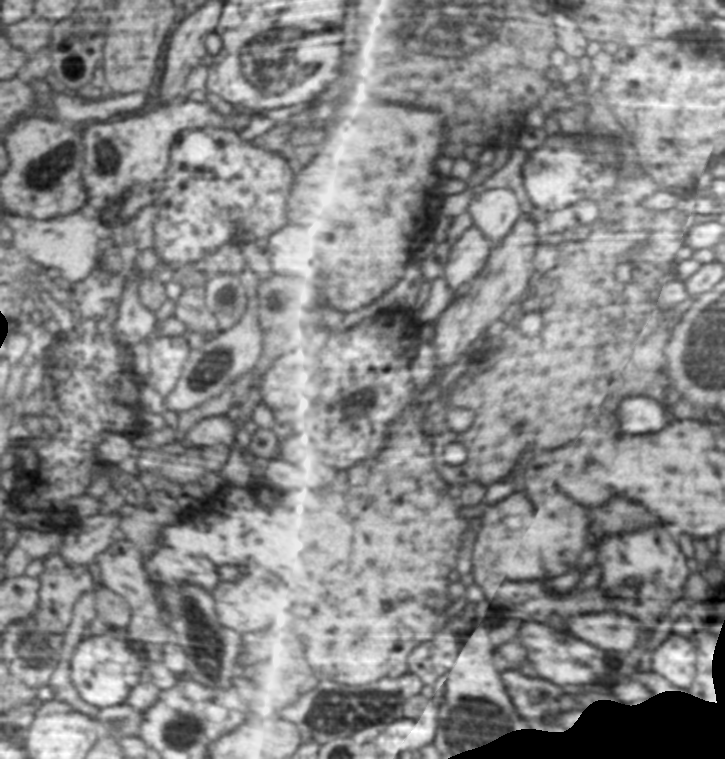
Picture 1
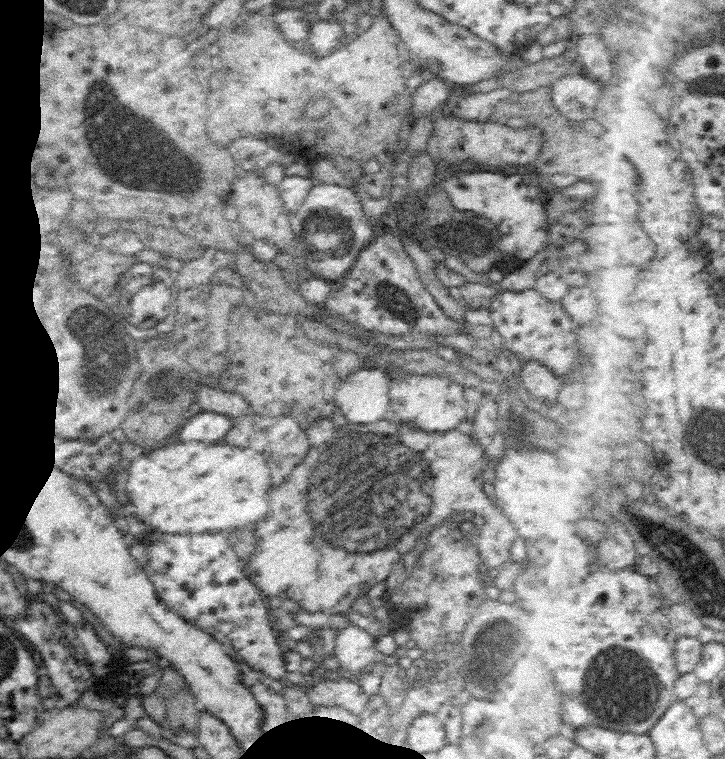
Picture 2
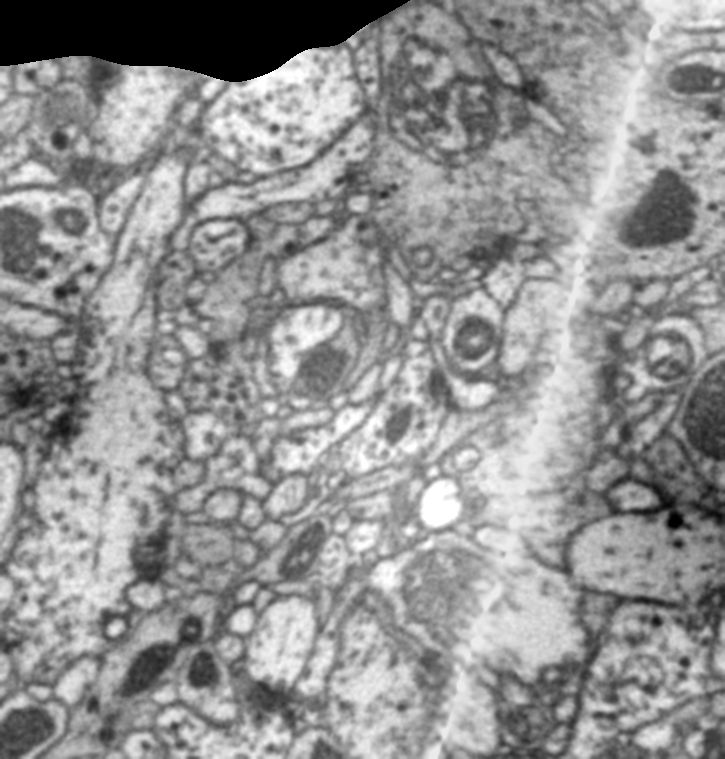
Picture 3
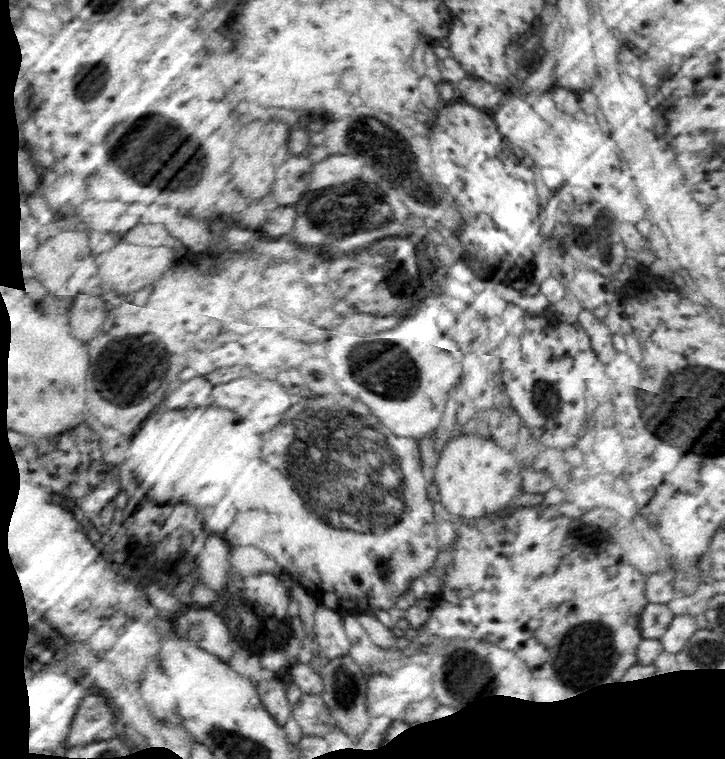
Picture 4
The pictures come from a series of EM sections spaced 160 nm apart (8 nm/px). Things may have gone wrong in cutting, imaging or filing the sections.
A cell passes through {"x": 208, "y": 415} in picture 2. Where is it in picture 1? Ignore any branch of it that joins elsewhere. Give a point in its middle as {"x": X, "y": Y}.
{"x": 638, "y": 413}

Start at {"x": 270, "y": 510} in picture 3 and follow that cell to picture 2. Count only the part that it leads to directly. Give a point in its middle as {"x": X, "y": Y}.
{"x": 544, "y": 388}

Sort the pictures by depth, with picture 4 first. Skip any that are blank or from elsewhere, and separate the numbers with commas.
4, 2, 3, 1

